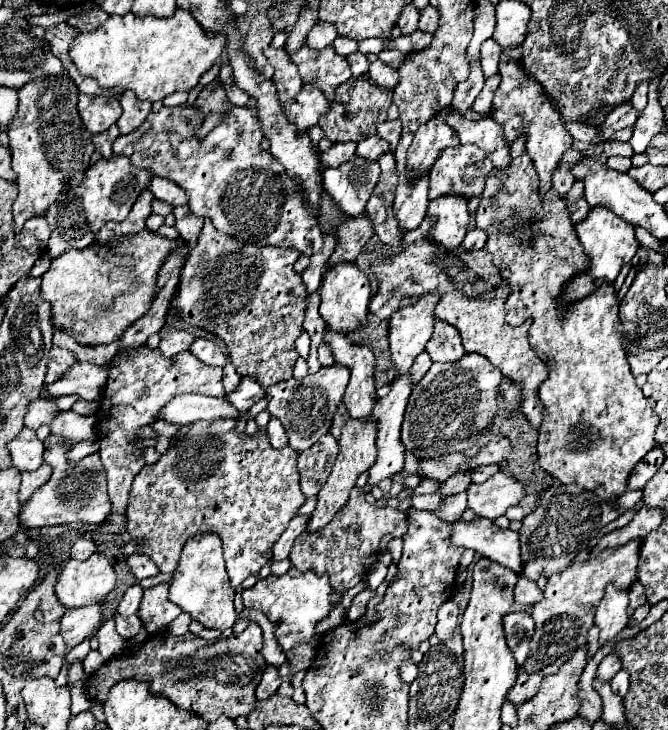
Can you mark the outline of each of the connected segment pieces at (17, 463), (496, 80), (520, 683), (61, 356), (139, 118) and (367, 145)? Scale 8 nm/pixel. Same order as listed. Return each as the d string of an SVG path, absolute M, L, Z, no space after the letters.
M24 427L18 437L8 443L8 451L12 455L12 465L18 471L36 471L42 465L44 445L34 429Z
M498 75L486 79L486 85L480 91L480 95L478 95L478 99L474 101L474 107L472 107L478 115L488 115L492 111L492 99L494 99L494 93L496 93L498 85L500 85L500 77Z
M518 671L518 679L514 689L510 691L508 699L512 699L512 703L518 707L520 703L526 703L528 699L532 699L536 695L536 689L542 681L542 675L528 675L526 671Z
M52 347L52 351L50 351L50 359L48 359L48 371L46 371L46 385L50 385L50 383L54 383L54 381L58 381L62 375L64 375L64 371L70 367L70 365L74 365L76 363L76 359L74 359L74 355L68 351L68 349L60 349L60 347Z
M132 91L122 93L120 105L122 105L124 113L116 121L116 125L118 125L122 135L128 135L128 133L136 131L136 127L140 127L144 123L144 119L148 117L148 113L152 111L152 103L150 101L140 101Z
M372 135L372 137L366 137L358 143L358 149L356 149L356 155L358 157L364 157L364 159L370 159L370 161L376 161L384 151L388 151L390 145L378 137L378 135Z

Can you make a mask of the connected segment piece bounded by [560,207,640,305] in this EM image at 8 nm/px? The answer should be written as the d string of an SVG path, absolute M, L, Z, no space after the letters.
M592 207L590 213L586 215L586 219L582 219L578 225L576 225L576 233L578 233L578 239L580 243L584 245L584 251L590 259L590 267L576 275L564 289L560 301L564 305L570 305L574 301L580 301L584 299L584 295L592 293L596 289L594 285L594 279L610 279L610 283L614 283L614 279L618 277L620 269L624 263L630 263L640 247L638 239L636 239L636 233L634 233L634 227L630 223L626 223L624 219L616 217L608 207Z

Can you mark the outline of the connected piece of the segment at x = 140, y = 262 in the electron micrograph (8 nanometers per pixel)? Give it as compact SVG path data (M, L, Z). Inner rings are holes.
M148 229L136 233L136 235L126 235L120 239L114 239L106 245L92 245L82 251L68 249L58 259L52 259L50 269L42 275L42 299L50 303L50 315L52 315L52 325L54 329L60 329L64 333L72 333L72 337L80 345L104 345L120 339L120 335L136 321L140 319L148 309L150 301L156 295L156 277L158 269L164 263L164 257L168 251L180 251L182 255L188 255L188 245L182 241L168 241L166 237L160 237L158 233L152 233Z

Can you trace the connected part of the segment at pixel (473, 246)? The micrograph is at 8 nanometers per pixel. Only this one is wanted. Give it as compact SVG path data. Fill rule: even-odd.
M472 229L468 231L460 247L466 251L478 251L478 249L484 249L484 245L486 245L486 233L482 229Z

